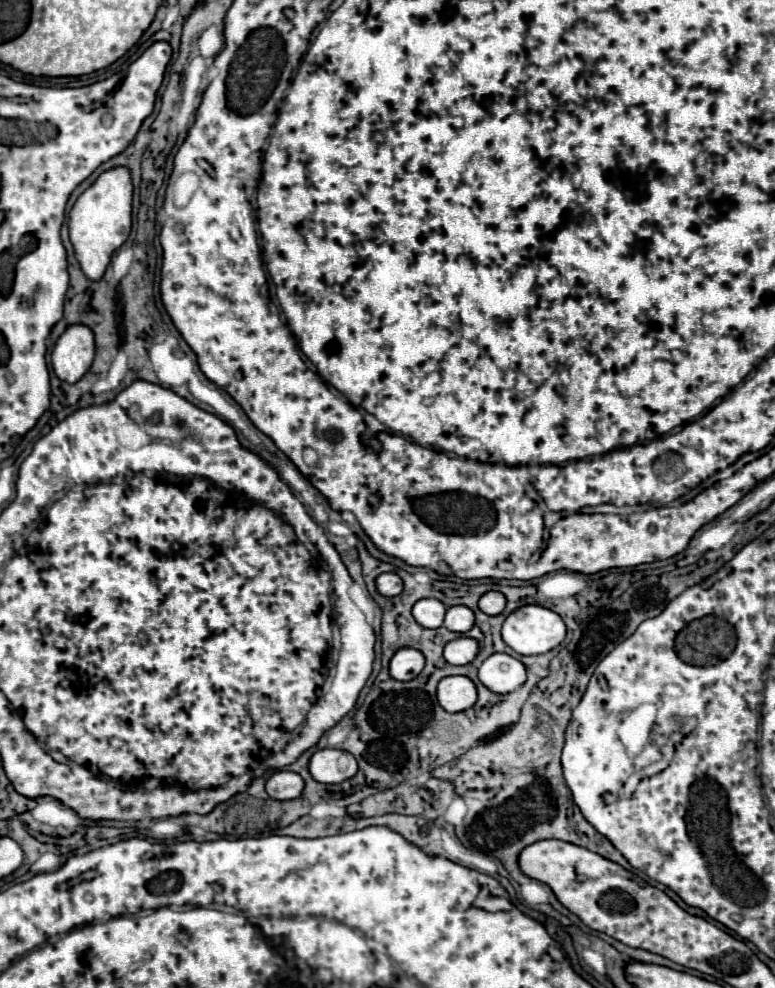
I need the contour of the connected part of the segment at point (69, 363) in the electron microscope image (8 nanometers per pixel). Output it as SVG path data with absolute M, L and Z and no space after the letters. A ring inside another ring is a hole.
M70 325L56 341L52 351L52 367L58 379L76 383L94 361L94 333L90 327Z

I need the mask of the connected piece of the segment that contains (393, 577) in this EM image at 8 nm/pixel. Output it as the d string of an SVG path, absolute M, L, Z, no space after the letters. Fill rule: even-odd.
M382 573L376 579L376 587L378 587L378 591L382 595L394 597L394 595L400 595L402 593L402 579L396 573Z

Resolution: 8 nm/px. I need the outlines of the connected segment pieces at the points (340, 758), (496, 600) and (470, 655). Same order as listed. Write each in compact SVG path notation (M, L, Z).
M318 749L310 759L310 773L318 783L342 783L358 771L356 759L348 751Z
M488 591L480 597L478 607L486 613L486 615L498 615L504 611L506 607L506 597L500 591Z
M458 637L444 647L444 657L452 665L468 665L480 651L480 643L470 637Z

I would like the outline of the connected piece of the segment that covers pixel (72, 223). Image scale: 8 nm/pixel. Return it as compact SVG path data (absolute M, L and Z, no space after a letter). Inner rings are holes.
M114 167L104 171L92 187L88 187L72 205L68 215L70 241L76 251L76 259L84 271L84 275L92 281L98 281L114 251L128 239L132 227L132 179L126 167Z

